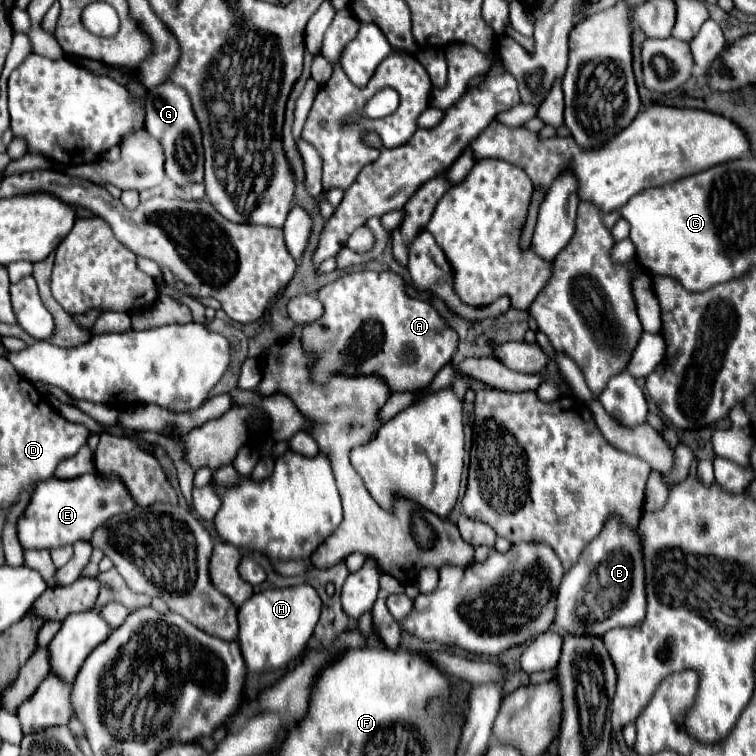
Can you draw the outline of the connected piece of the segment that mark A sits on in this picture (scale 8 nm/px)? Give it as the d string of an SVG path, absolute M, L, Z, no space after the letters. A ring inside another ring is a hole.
M353 272L343 274L335 282L323 286L317 292L317 298L325 306L325 316L319 318L315 324L303 326L301 338L307 352L315 352L319 356L317 366L313 368L313 376L319 382L325 382L331 378L333 372L341 372L347 376L385 376L387 386L393 392L413 392L427 388L435 374L451 362L451 356L457 348L457 332L445 324L445 320L439 316L439 312L425 300L413 298L407 294L405 280L391 272Z

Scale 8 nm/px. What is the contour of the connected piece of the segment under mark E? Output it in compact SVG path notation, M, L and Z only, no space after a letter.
M83 474L73 480L49 478L37 484L37 490L19 518L19 542L23 548L59 548L75 544L77 540L89 542L93 532L117 514L131 512L135 508L133 498L125 484L117 476Z

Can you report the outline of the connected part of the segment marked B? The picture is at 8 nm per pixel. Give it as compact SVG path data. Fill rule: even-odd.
M611 518L601 536L583 550L579 564L575 564L559 584L557 612L553 620L555 634L561 638L567 634L603 636L611 628L639 624L645 610L647 600L643 592L643 562L637 532L623 526L619 518Z

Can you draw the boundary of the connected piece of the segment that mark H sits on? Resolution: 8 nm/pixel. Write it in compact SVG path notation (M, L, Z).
M309 584L291 588L269 588L253 594L239 608L239 646L247 668L251 672L285 668L289 660L297 658L305 650L305 644L313 634L319 614L321 598Z

